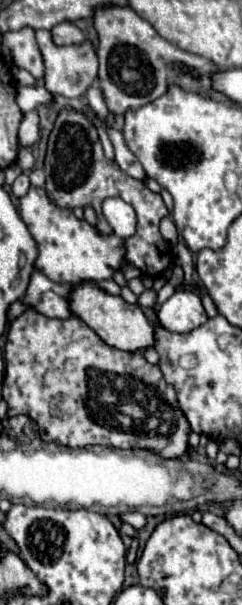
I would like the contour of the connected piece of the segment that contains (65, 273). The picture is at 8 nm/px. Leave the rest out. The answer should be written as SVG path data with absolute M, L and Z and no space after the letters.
M30 186L28 194L20 198L20 218L28 226L30 234L38 244L38 258L34 268L46 274L50 280L60 284L78 284L82 280L108 280L124 262L124 238L136 232L136 213L132 206L122 198L106 198L102 206L102 214L112 226L114 234L102 236L98 234L86 220L78 220L72 210L64 210L54 206L44 188Z

